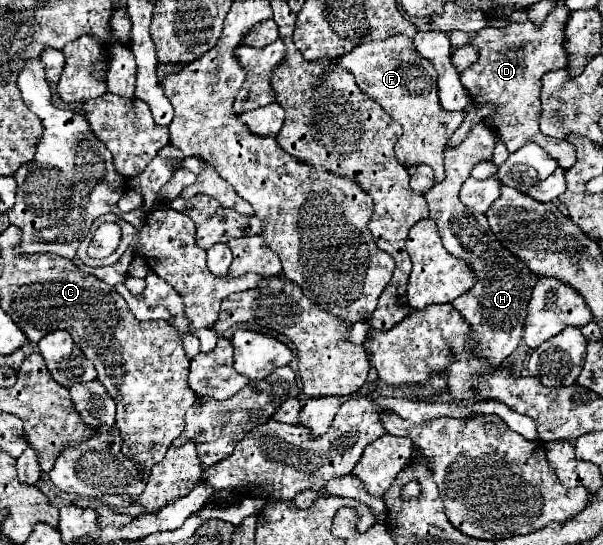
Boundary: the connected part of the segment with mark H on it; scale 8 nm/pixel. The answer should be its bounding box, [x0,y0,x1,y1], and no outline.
[424,122,532,366]

